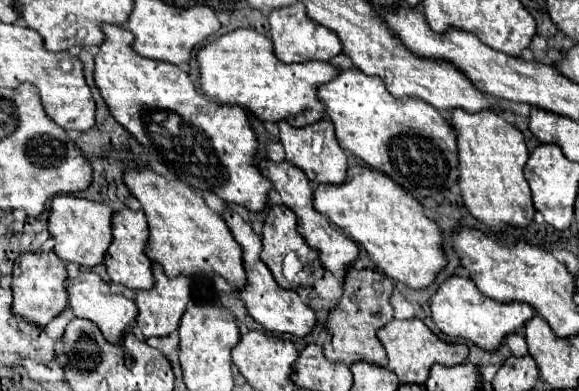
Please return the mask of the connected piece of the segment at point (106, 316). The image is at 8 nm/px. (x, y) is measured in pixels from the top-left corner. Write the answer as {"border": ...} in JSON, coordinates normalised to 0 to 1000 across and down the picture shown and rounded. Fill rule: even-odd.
{"border":[[[140,696],[133,711],[116,711],[116,747],[119,747],[119,788],[126,793],[126,803],[133,813],[150,813],[161,818],[164,829],[171,829],[178,859],[192,875],[209,875],[209,859],[216,844],[223,844],[223,824],[233,818],[237,808],[237,788],[230,777],[230,767],[209,757],[209,752],[195,752],[188,726],[178,721],[178,711],[164,696]]]}

